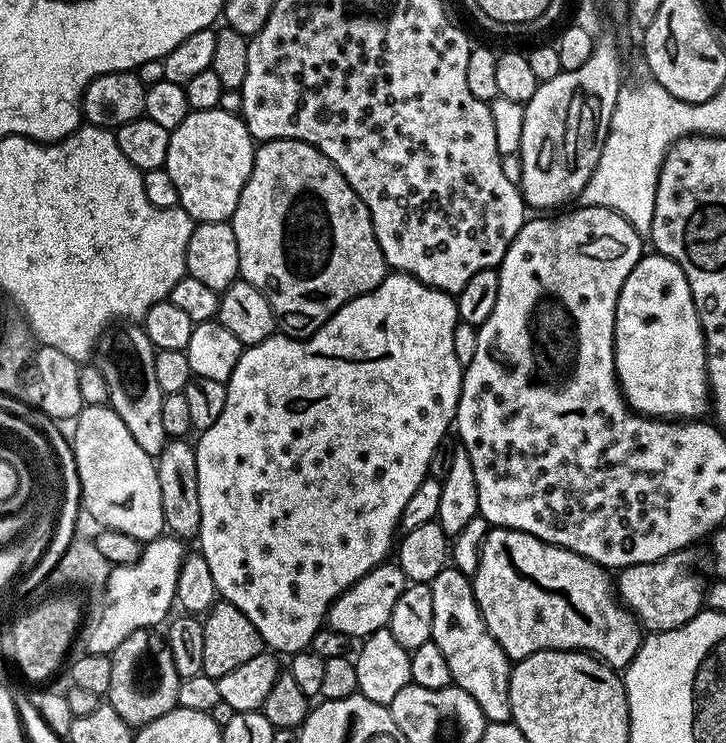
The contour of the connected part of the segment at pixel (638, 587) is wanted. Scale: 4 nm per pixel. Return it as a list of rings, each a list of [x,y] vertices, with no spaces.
[[[688,550],[675,552],[655,562],[635,564],[629,568],[619,569],[615,586],[620,597],[620,602],[640,621],[641,625],[643,625],[649,633],[669,632],[675,628],[680,628],[683,624],[695,618],[705,607],[704,594],[706,584],[705,581],[700,581],[699,574],[692,569],[692,554],[693,553]]]

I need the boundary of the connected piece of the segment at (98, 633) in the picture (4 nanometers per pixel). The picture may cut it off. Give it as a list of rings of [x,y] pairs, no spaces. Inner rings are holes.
[[[162,534],[147,541],[137,561],[113,565],[109,569],[104,606],[98,616],[99,621],[86,638],[84,648],[87,653],[110,656],[134,630],[159,627],[158,624],[169,617],[170,608],[175,605],[178,574],[186,555],[186,547],[182,541],[168,535]]]

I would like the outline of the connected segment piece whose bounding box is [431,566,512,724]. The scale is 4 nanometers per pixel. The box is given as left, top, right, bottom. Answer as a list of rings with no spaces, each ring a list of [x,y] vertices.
[[[446,566],[433,578],[434,626],[431,643],[442,650],[446,666],[450,666],[452,684],[466,690],[482,710],[485,721],[506,724],[512,719],[510,710],[510,674],[512,664],[508,655],[498,646],[482,618],[480,608],[474,598],[474,590],[469,577],[457,568]]]

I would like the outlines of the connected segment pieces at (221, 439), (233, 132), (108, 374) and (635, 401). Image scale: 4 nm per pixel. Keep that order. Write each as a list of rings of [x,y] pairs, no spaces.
[[[389,271],[377,288],[346,302],[346,306],[339,308],[314,335],[293,338],[274,334],[261,344],[253,344],[241,351],[238,366],[234,366],[234,374],[228,379],[226,406],[222,406],[218,422],[199,433],[200,441],[194,444],[200,507],[198,551],[206,558],[206,566],[210,566],[217,593],[227,603],[238,606],[238,610],[242,610],[242,614],[254,622],[254,630],[258,630],[265,645],[273,653],[295,654],[305,651],[311,645],[316,631],[325,623],[333,600],[354,586],[358,578],[389,559],[394,548],[394,537],[400,528],[402,510],[406,510],[406,502],[410,502],[414,490],[418,490],[428,475],[430,458],[434,458],[438,442],[449,435],[456,418],[462,379],[462,366],[454,354],[454,330],[457,323],[456,301],[449,293],[426,286],[405,272]]]
[[[221,108],[189,111],[188,117],[174,131],[170,132],[170,150],[166,150],[164,169],[170,174],[174,186],[178,190],[179,207],[190,214],[193,221],[206,222],[231,221],[234,210],[238,206],[238,198],[250,178],[254,141],[248,133],[243,119],[234,113]]]
[[[116,326],[105,331],[96,341],[94,352],[97,357],[100,355],[98,367],[106,378],[108,404],[118,414],[118,418],[126,422],[130,438],[134,438],[134,442],[138,442],[146,454],[159,458],[170,437],[162,427],[162,398],[165,392],[158,386],[158,378],[154,378],[157,349],[152,347],[143,327]]]
[[[641,255],[616,307],[616,378],[629,408],[658,420],[695,420],[710,408],[704,331],[686,274],[670,258]]]

